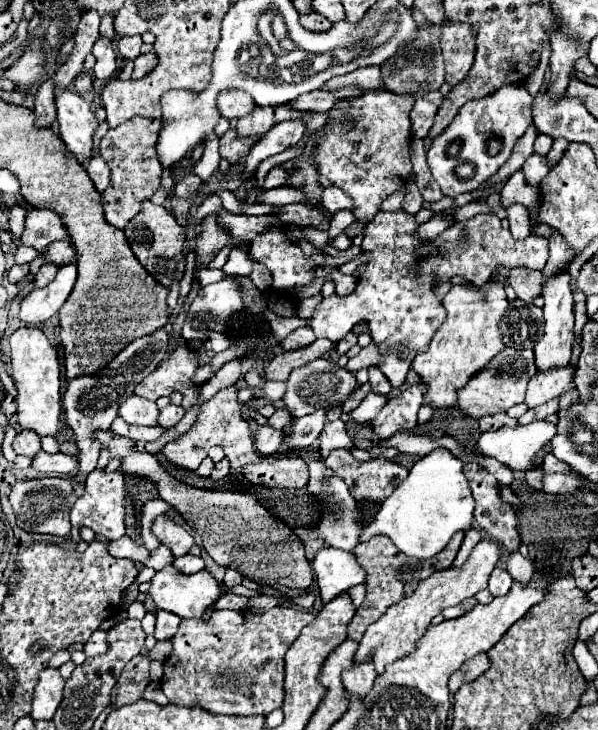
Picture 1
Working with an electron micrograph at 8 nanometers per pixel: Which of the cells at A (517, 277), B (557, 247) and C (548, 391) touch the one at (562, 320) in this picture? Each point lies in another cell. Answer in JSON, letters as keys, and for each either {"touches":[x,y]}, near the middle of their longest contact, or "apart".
{"A":{"touches":[542,287]},"B":{"touches":[556,272]},"C":{"touches":[552,367]}}

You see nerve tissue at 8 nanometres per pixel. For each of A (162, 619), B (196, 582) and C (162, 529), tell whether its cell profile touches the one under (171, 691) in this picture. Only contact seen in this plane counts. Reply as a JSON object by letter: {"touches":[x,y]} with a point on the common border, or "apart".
{"A":{"touches":[176,630]},"B":{"touches":[195,617]},"C":"apart"}

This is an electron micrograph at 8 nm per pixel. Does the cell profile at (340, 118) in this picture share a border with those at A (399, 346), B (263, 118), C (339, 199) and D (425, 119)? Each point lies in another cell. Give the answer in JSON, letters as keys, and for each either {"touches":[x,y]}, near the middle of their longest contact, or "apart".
{"A":{"touches":[373,217]},"B":"apart","C":{"touches":[347,195]},"D":{"touches":[410,118]}}

